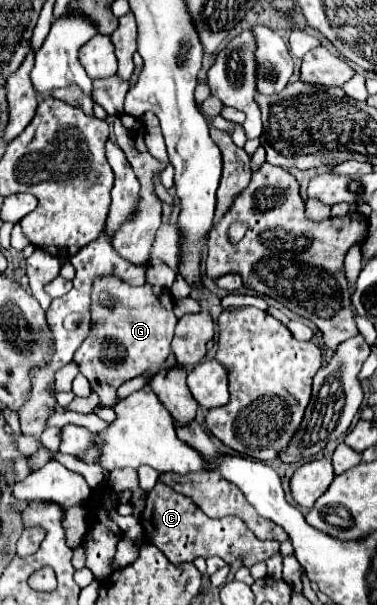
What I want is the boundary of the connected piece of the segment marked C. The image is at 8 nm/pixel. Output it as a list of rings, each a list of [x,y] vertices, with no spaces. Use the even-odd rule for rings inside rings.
[[[156,483],[154,489],[146,495],[146,507],[142,511],[140,523],[144,527],[146,539],[158,545],[158,549],[162,549],[162,553],[174,565],[192,561],[196,557],[218,555],[228,565],[232,565],[236,559],[242,559],[244,567],[252,567],[254,563],[266,561],[276,555],[280,547],[278,541],[260,541],[258,537],[254,537],[254,533],[238,517],[210,519],[202,515],[188,497],[182,497],[180,493],[162,483]]]

